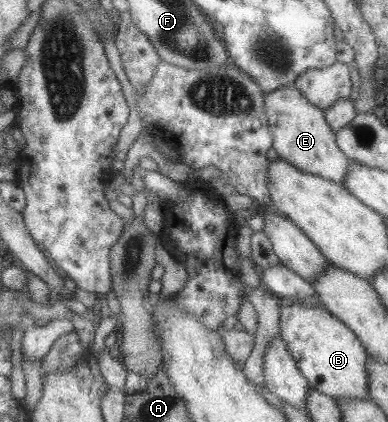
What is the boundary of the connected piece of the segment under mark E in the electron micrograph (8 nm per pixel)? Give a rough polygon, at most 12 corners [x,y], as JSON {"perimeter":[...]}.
{"perimeter":[[294,84],[265,93],[278,157],[343,185],[351,160]]}

